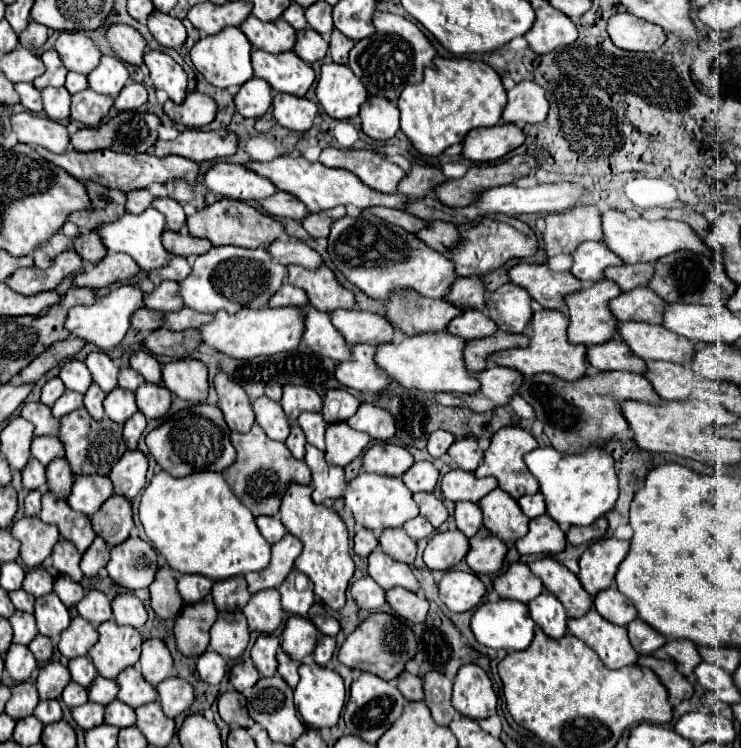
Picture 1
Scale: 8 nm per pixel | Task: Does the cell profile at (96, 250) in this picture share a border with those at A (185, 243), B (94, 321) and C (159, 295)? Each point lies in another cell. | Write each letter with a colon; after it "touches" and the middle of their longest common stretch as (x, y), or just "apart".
A: apart
B: apart
C: apart

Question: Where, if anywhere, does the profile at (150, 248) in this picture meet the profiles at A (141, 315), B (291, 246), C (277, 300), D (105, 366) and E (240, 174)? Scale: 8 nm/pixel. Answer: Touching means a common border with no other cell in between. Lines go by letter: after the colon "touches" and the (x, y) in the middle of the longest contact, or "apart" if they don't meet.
A: apart
B: apart
C: apart
D: apart
E: apart

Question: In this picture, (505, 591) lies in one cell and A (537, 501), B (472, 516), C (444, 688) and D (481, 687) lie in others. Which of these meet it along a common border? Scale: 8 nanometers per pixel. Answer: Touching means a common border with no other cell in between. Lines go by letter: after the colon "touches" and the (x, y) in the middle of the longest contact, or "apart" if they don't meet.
A: apart
B: apart
C: apart
D: apart

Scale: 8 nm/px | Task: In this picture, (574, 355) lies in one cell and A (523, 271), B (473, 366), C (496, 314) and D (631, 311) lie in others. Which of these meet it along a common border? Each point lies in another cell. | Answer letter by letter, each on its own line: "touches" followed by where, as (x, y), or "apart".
A: touches (552, 308)
B: touches (510, 348)
C: touches (529, 321)
D: apart

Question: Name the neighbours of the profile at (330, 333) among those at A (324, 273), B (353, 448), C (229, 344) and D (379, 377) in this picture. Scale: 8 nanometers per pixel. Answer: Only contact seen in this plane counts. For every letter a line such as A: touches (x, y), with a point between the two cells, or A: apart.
A: touches (317, 308)
B: apart
C: touches (302, 323)
D: touches (350, 355)

